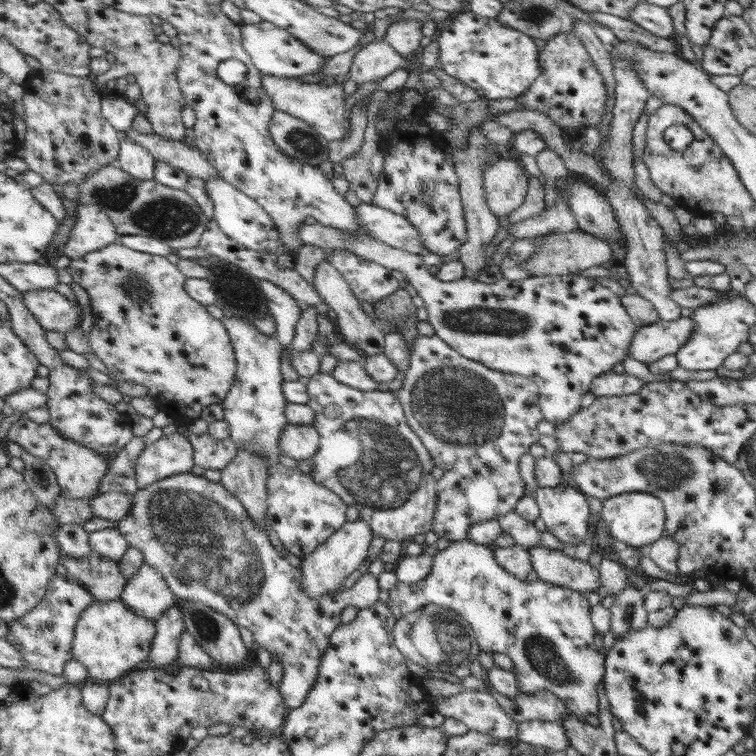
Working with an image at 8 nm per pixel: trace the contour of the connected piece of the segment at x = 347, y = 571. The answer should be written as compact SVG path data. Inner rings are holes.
M361 518L356 522L348 522L343 530L340 530L330 541L302 560L302 568L305 572L303 579L304 592L307 592L311 598L322 598L324 594L338 592L343 588L348 576L352 576L352 572L360 570L365 562L369 560L375 537L372 526Z

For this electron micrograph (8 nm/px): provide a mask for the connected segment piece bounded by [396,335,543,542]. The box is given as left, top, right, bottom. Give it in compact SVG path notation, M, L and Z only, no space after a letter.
M438 335L420 336L411 353L410 368L403 387L396 394L403 402L411 427L423 438L437 467L444 471L444 476L436 482L439 506L433 532L450 542L463 541L472 524L515 511L520 498L524 497L526 490L518 474L518 458L530 452L530 447L539 440L537 426L543 420L538 406L539 390L531 378L495 371L484 363L466 358Z

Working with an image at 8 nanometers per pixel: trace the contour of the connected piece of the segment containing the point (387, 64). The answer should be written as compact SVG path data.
M384 38L380 42L370 43L361 50L355 58L355 63L348 77L356 84L376 82L380 78L394 74L398 68L411 72L414 69L419 69L422 63L413 63L413 65L415 68L412 68L412 60L402 58L398 54L398 50L390 42L386 42Z

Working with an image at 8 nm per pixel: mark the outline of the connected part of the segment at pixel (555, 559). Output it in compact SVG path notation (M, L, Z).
M542 546L529 548L527 551L537 578L542 582L578 593L596 592L602 587L597 568L592 567L588 561Z

